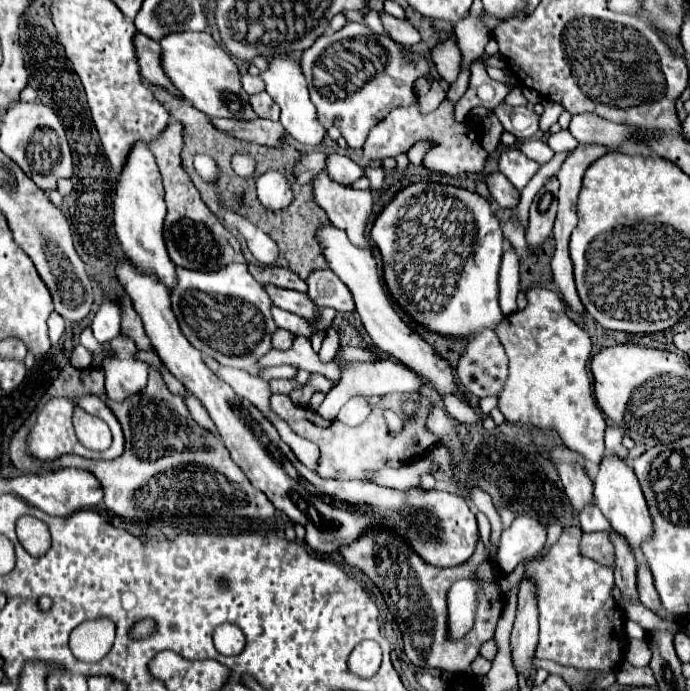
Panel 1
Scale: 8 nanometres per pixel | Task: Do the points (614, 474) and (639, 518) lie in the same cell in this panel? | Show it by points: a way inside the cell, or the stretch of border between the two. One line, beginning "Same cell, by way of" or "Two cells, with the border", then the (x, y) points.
Same cell, by way of (632, 494)

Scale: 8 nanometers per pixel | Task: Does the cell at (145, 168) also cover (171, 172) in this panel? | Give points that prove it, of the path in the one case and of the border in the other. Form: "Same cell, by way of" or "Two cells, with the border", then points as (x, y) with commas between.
Two cells, with the border (149, 146), (150, 151), (153, 153), (156, 163), (158, 164), (159, 172), (165, 189), (167, 215), (164, 221), (163, 232), (168, 252)

